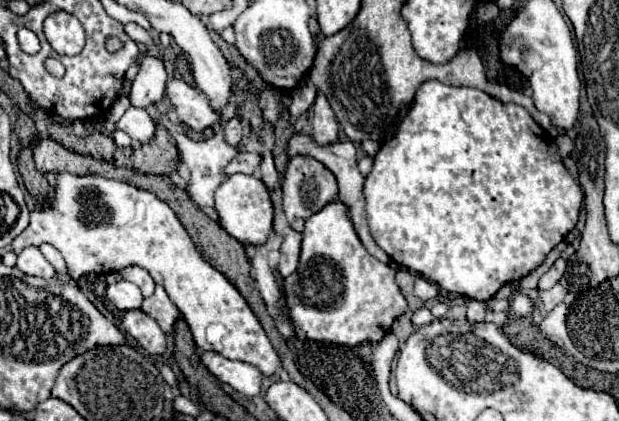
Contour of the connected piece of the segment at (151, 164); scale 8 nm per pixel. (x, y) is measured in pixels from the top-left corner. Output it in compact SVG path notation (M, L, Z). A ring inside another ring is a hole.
M157 123L155 137L149 143L137 145L131 155L133 169L139 173L155 173L155 175L169 175L175 171L175 163L179 159L179 151L171 133Z

